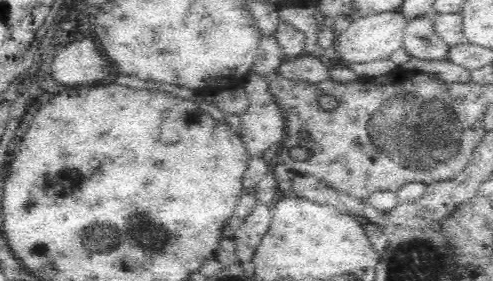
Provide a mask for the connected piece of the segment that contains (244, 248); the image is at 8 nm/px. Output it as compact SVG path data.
M258 202L242 222L235 234L231 237L236 245L236 257L238 262L253 260L254 252L262 236L270 228L272 218L271 204Z

